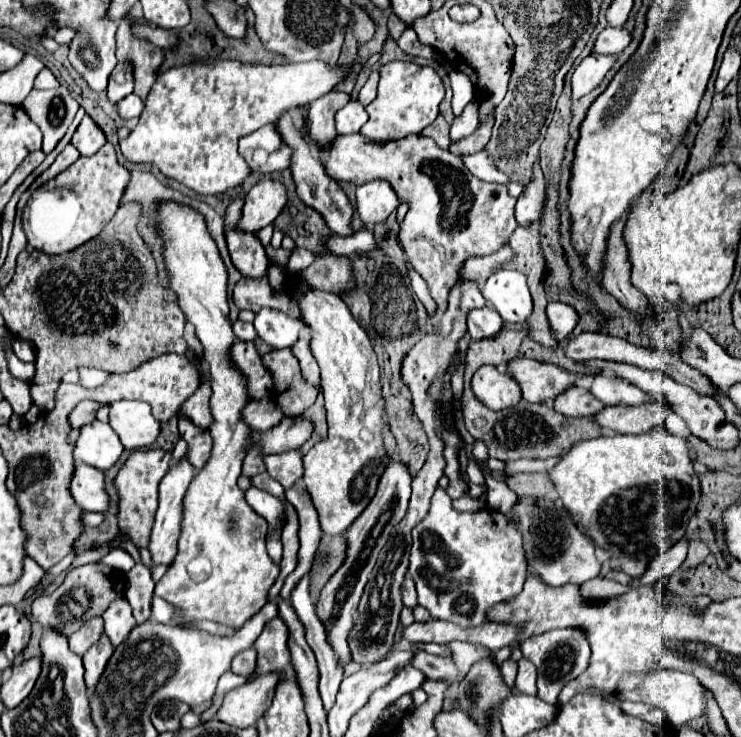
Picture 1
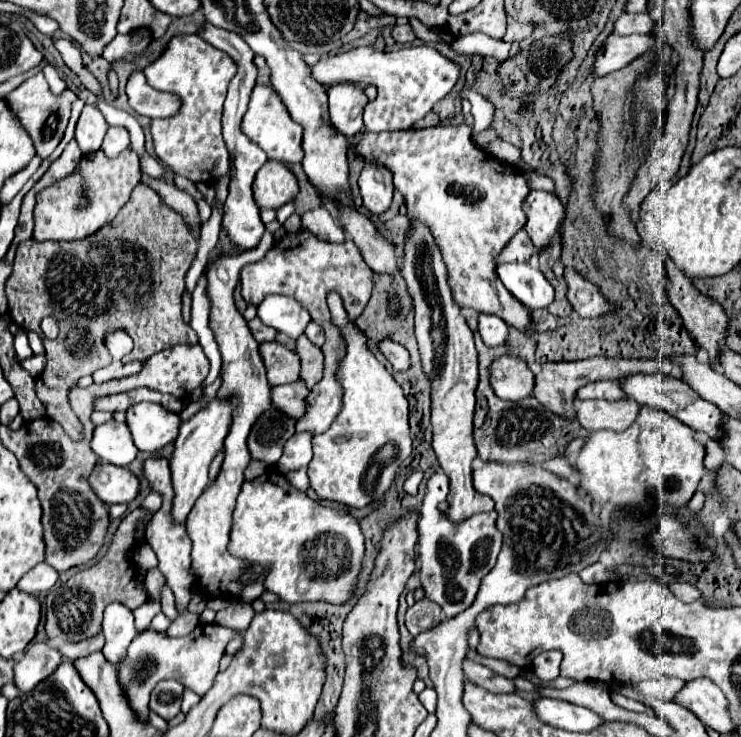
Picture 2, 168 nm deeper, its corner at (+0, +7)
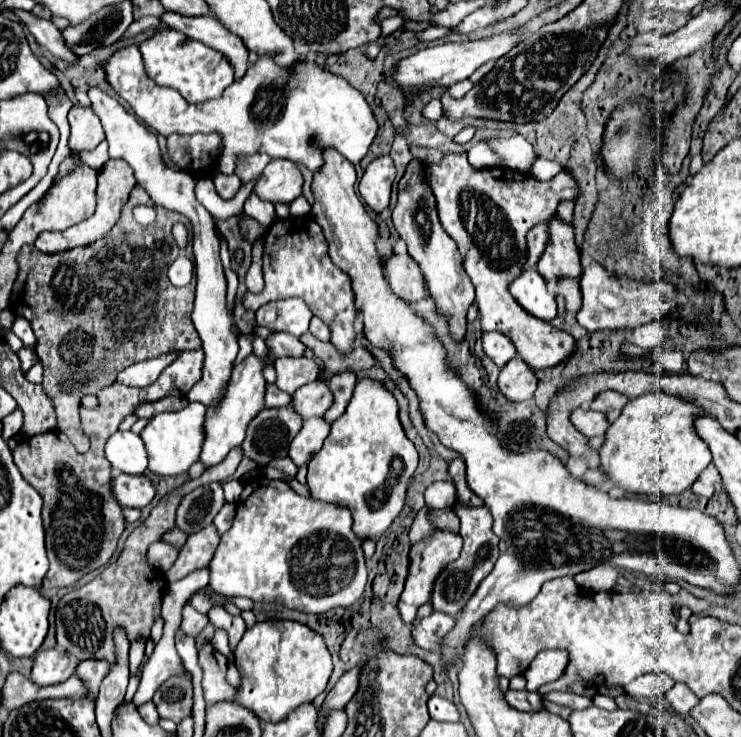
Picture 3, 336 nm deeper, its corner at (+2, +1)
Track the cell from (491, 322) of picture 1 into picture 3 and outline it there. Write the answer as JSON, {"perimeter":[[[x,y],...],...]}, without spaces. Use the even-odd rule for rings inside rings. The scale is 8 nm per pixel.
{"perimeter":[[[483,332],[483,350],[499,368],[503,368],[511,358],[517,356],[513,342],[509,342],[505,334],[497,332]]]}

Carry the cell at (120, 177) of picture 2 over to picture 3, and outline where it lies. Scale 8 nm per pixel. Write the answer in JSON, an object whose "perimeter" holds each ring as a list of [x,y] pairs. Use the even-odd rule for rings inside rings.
{"perimeter":[[[109,160],[97,174],[97,210],[95,214],[81,222],[81,224],[75,224],[63,232],[41,232],[35,240],[35,248],[41,250],[41,252],[47,252],[47,254],[55,254],[55,252],[65,252],[69,248],[75,248],[75,246],[87,246],[99,238],[103,238],[119,220],[119,212],[123,208],[123,204],[127,202],[129,198],[129,192],[133,190],[135,186],[135,178],[133,178],[133,170],[131,166],[125,162],[125,160]]]}

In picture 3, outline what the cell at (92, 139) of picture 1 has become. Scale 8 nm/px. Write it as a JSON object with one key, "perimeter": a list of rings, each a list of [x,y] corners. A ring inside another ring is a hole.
{"perimeter":[[[73,106],[73,110],[69,112],[69,124],[71,124],[69,136],[71,150],[93,150],[105,138],[103,126],[91,108]]]}

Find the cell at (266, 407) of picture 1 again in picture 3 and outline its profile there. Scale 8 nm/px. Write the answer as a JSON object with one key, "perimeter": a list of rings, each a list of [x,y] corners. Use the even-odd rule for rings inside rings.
{"perimeter":[[[323,380],[309,382],[297,388],[295,394],[291,396],[291,404],[297,410],[297,414],[301,414],[303,420],[309,420],[313,416],[323,416],[325,410],[331,406],[331,402],[333,402],[333,396],[327,388],[327,382]]]}

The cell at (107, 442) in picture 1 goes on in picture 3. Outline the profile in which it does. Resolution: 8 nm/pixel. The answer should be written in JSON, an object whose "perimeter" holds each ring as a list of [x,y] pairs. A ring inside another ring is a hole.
{"perimeter":[[[117,432],[105,444],[105,456],[115,472],[143,474],[147,470],[147,452],[139,434]]]}

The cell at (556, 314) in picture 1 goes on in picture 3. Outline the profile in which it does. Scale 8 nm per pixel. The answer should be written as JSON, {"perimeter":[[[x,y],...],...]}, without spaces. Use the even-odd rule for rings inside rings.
{"perimeter":[[[597,262],[583,268],[579,284],[581,284],[581,292],[583,292],[583,306],[577,312],[577,322],[583,328],[587,328],[589,332],[613,330],[613,328],[623,328],[623,326],[637,328],[637,326],[643,326],[651,320],[665,316],[673,306],[677,306],[675,286],[671,282],[661,280],[659,284],[647,284],[647,282],[641,284],[635,280],[615,278]]]}

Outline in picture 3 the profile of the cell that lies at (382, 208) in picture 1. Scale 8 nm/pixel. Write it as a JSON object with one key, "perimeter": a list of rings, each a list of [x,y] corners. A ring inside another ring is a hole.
{"perimeter":[[[389,156],[373,160],[359,182],[359,194],[373,212],[383,212],[389,206],[391,184],[395,180],[395,166]]]}

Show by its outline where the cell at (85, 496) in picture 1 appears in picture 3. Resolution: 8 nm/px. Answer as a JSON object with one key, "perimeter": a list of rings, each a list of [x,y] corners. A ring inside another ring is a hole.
{"perimeter":[[[119,474],[111,478],[111,494],[121,506],[143,508],[153,500],[155,486],[143,474],[141,476]]]}

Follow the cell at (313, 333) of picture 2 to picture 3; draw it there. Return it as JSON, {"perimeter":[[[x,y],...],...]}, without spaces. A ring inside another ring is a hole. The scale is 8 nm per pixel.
{"perimeter":[[[313,316],[311,326],[309,326],[309,332],[311,332],[315,338],[319,338],[321,342],[327,342],[327,340],[329,340],[329,328],[327,328],[317,316]]]}

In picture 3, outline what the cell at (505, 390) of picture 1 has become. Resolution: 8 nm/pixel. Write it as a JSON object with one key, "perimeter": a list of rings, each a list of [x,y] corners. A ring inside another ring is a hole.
{"perimeter":[[[513,358],[501,368],[497,384],[507,400],[523,402],[529,400],[537,390],[537,376],[521,358]]]}

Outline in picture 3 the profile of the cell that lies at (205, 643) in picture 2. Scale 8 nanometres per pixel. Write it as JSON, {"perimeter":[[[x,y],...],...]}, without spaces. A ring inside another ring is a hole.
{"perimeter":[[[211,644],[199,648],[199,666],[203,670],[203,694],[207,704],[231,700],[235,696],[235,688],[225,680],[227,658],[219,656]]]}

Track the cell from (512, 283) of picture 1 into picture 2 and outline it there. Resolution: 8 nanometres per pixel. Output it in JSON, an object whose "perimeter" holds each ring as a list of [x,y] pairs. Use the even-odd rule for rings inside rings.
{"perimeter":[[[499,264],[497,272],[505,288],[531,310],[547,308],[555,298],[553,286],[531,264]]]}

